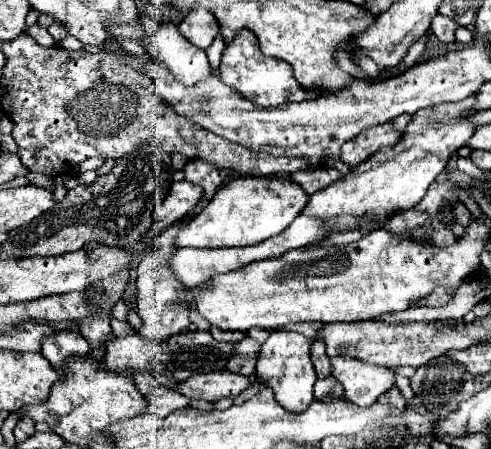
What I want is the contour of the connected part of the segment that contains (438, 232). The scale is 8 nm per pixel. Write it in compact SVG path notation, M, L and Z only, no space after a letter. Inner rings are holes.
M434 181L430 185L426 197L414 205L412 209L392 215L384 229L396 233L396 235L416 235L416 237L434 237L434 245L452 245L456 241L450 225L454 223L454 217L450 213L450 207L446 201L456 199L454 193L450 191L452 183L450 181Z

